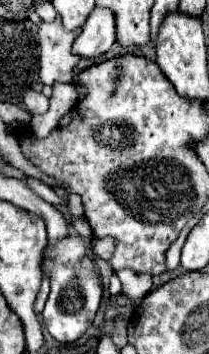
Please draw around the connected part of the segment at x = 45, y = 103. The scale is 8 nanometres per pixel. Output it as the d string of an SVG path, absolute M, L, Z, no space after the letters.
M27 89L23 95L23 103L31 113L45 113L49 109L49 99L43 93Z

